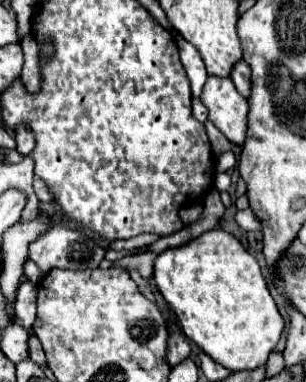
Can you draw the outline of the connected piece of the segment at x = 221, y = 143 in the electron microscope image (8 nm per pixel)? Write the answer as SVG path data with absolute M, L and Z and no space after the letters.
M205 121L205 129L207 129L207 135L209 135L209 141L211 141L211 147L213 147L213 153L215 155L221 155L225 151L231 151L229 139L225 139L225 135L211 121Z

